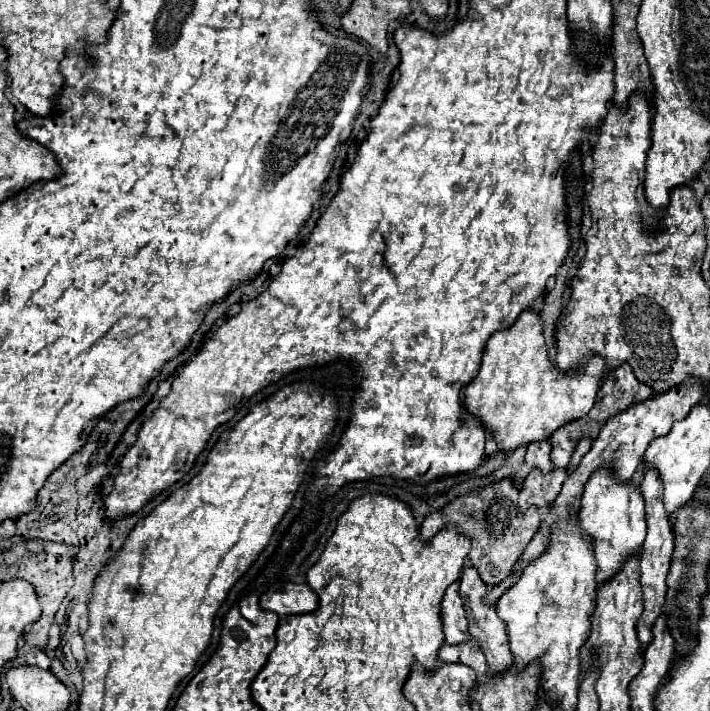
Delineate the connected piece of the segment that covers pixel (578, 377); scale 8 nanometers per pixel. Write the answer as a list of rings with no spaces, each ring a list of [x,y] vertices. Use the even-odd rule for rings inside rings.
[[[524,310],[510,328],[490,336],[480,372],[464,388],[464,406],[494,434],[500,452],[508,454],[520,446],[548,440],[568,422],[584,418],[594,406],[602,372],[604,362],[598,356],[588,358],[582,368],[570,374],[556,370],[548,360],[538,314]]]

